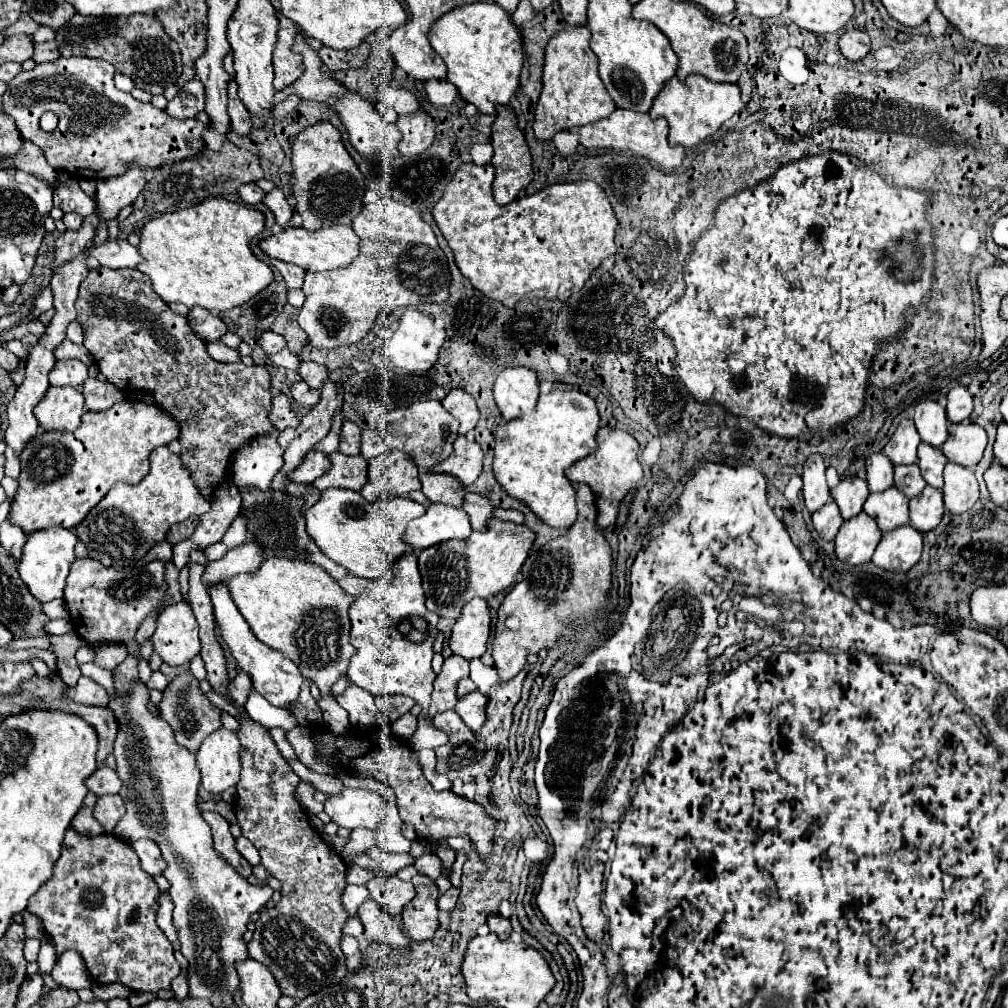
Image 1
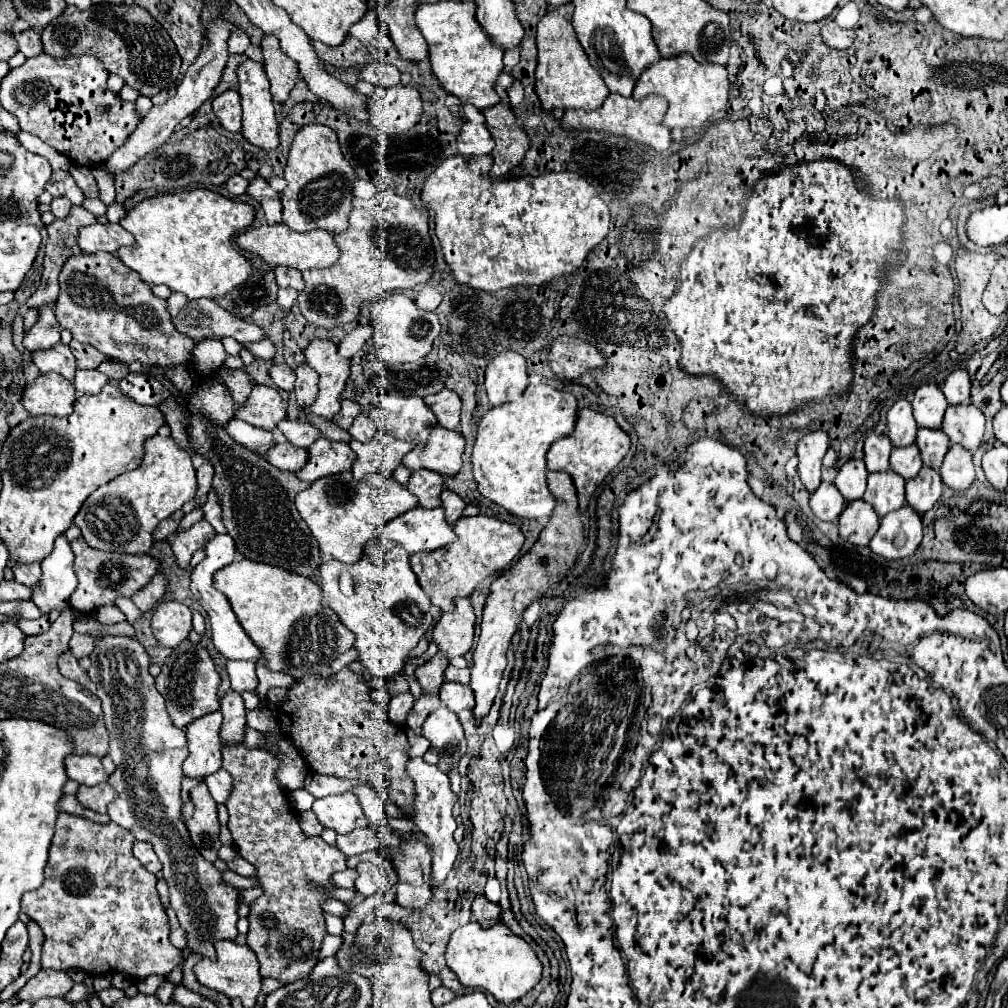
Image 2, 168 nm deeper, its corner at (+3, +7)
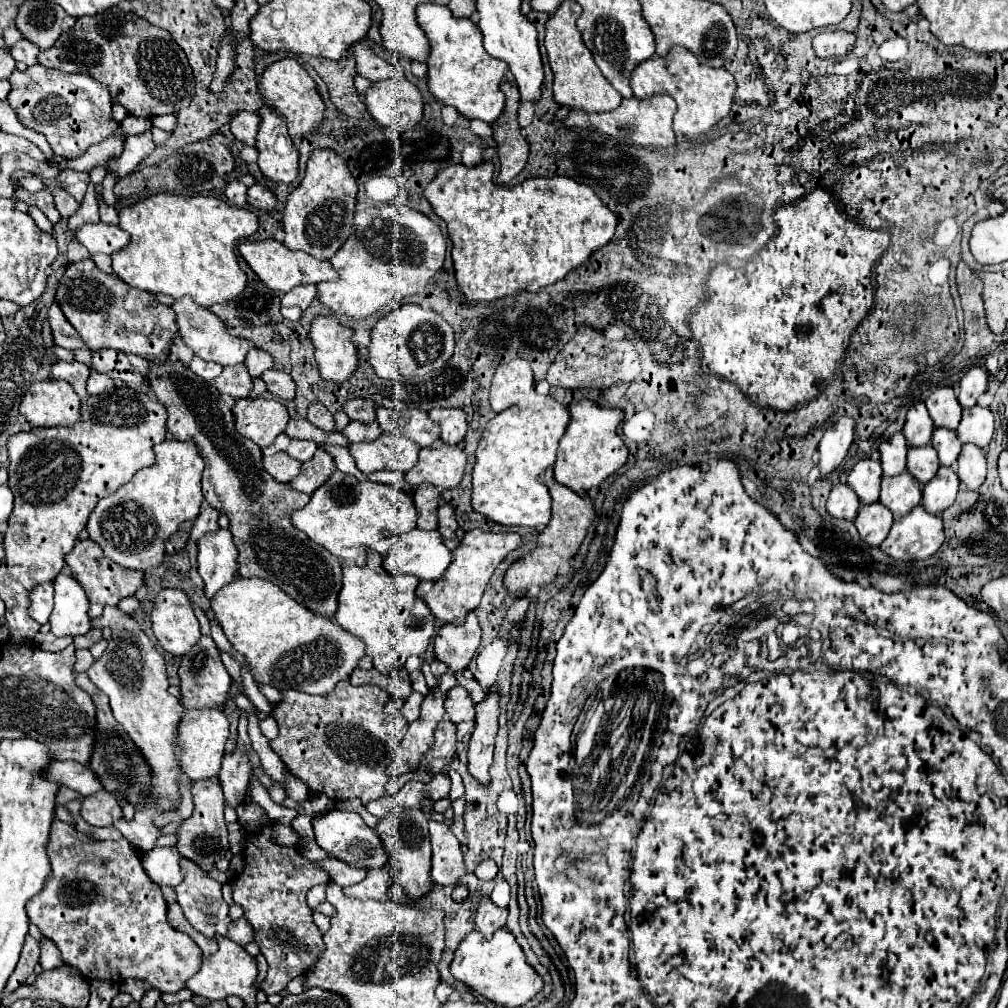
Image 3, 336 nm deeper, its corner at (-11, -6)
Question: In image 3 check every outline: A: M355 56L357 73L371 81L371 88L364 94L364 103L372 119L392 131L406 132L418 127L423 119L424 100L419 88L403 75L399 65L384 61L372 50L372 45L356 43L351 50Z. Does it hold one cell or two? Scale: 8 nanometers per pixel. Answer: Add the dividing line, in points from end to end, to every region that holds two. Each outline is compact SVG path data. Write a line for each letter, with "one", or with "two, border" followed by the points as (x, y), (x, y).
A: two, border (404, 76), (386, 78), (372, 84)

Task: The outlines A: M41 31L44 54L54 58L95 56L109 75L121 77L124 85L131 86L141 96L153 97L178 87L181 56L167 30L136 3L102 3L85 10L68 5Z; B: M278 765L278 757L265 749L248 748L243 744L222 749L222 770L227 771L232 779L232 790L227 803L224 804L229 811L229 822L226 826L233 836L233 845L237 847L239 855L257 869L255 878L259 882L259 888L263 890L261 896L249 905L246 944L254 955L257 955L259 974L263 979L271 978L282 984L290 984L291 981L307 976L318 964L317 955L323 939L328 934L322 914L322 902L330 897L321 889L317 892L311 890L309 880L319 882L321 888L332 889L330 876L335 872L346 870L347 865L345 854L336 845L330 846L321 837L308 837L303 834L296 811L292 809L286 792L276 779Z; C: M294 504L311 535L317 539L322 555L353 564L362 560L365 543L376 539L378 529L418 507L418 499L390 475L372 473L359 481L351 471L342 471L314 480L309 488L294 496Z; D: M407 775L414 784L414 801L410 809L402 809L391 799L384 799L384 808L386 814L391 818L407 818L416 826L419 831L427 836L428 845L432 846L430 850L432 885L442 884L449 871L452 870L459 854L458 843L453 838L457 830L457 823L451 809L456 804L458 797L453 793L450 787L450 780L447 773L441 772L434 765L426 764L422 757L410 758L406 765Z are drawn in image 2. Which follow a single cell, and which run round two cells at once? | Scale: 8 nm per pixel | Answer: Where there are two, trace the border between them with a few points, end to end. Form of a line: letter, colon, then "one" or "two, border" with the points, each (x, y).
A: one
B: one
C: one
D: one

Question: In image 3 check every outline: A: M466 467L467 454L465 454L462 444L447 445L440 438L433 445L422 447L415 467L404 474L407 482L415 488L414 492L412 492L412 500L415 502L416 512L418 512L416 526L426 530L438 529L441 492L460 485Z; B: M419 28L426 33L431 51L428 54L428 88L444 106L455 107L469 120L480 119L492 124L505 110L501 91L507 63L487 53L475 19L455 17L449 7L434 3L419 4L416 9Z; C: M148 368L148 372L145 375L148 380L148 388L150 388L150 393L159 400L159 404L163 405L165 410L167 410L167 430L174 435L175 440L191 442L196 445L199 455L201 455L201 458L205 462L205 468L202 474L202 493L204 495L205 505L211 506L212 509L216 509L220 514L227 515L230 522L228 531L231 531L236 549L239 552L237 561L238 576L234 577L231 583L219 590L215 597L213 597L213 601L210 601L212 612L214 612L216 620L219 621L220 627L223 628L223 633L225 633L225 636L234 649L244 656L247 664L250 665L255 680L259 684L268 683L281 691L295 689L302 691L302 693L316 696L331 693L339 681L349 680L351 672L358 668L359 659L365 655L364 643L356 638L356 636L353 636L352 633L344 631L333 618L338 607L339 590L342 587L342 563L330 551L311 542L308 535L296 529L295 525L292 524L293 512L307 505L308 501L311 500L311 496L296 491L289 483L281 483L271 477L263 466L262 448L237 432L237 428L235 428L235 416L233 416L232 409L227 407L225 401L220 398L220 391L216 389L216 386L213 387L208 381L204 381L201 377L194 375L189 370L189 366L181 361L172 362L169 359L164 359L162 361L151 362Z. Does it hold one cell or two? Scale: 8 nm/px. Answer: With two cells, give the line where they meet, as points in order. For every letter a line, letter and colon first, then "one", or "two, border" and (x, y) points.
A: two, border (415, 489), (422, 483), (430, 483), (440, 492)
B: one
C: two, border (238, 576), (258, 577), (269, 580), (305, 607), (321, 615), (332, 617)

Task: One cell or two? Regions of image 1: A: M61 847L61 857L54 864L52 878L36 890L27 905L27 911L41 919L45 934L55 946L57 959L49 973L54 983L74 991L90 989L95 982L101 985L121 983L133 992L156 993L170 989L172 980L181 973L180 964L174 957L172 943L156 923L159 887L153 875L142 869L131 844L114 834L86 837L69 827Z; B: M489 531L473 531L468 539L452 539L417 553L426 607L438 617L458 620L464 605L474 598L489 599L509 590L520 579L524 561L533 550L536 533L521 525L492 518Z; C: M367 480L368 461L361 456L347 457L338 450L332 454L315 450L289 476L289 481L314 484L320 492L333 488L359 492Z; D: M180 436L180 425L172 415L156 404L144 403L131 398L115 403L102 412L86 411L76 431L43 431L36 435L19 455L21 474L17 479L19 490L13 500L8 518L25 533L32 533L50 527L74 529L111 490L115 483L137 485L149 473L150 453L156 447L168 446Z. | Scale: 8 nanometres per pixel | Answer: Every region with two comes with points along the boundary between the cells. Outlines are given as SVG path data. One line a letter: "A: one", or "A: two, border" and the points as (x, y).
A: two, border (57, 955), (66, 948), (75, 949), (81, 955), (89, 974), (95, 981)
B: one
C: two, border (329, 454), (328, 458), (331, 461), (331, 465), (312, 483)
D: one

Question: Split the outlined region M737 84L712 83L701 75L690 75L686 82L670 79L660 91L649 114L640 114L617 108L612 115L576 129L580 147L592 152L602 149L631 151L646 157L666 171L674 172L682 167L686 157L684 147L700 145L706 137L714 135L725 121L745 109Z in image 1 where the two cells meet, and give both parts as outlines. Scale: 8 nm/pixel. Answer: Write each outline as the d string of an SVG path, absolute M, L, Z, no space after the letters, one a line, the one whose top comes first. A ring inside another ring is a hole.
M695 74L690 75L686 82L673 78L664 85L649 114L655 120L665 119L669 127L667 140L671 146L694 147L700 145L706 137L714 135L725 121L745 109L740 88L737 84L712 83L704 76Z
M617 108L612 115L599 119L591 124L582 125L576 129L577 139L580 139L580 147L586 147L592 152L600 152L602 149L614 149L614 151L631 151L636 155L646 157L648 161L656 163L658 167L666 171L674 172L682 167L686 157L684 147L671 146L667 135L669 127L665 119L652 119L650 114L640 114L630 110Z

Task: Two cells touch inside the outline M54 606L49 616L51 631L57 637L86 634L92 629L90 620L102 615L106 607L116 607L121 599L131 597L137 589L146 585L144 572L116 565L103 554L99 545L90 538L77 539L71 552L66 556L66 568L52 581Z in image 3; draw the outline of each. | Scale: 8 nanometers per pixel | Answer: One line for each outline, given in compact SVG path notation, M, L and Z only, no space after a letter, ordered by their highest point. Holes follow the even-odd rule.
M90 538L86 540L77 539L71 552L66 556L66 570L71 572L71 576L79 581L83 590L87 594L90 606L88 615L90 620L102 615L106 607L116 607L121 599L131 597L137 593L137 589L146 585L146 575L144 572L134 569L127 569L116 565L113 560L108 559L103 554L99 545Z
M64 569L52 581L54 586L54 606L49 616L51 631L57 637L86 634L92 629L89 600L85 590L71 572Z

